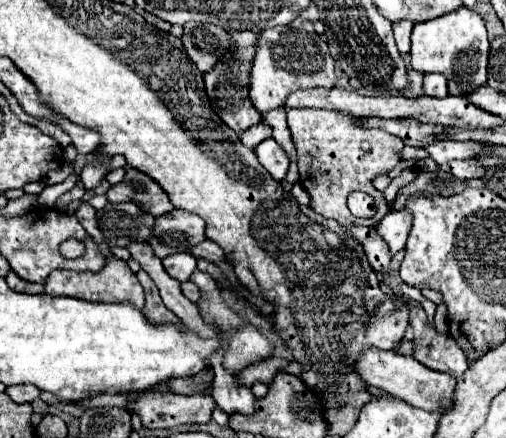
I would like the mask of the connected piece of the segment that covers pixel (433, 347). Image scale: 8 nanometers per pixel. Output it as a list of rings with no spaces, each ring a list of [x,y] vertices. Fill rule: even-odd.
[[[399,294],[399,296],[403,298],[403,302],[407,302],[409,322],[415,330],[413,358],[431,370],[447,372],[447,374],[459,378],[463,374],[463,370],[469,368],[463,350],[459,350],[459,346],[455,344],[455,340],[449,334],[439,334],[427,322],[427,314],[419,302],[415,302],[403,294]]]

